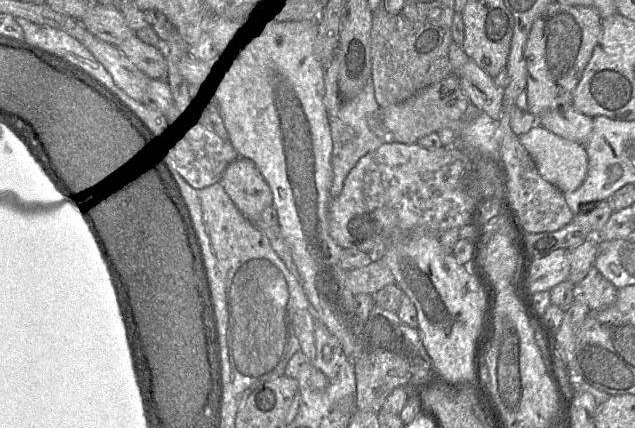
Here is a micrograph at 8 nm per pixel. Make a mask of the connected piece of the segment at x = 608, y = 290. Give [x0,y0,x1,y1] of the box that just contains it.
[574,267,618,310]

